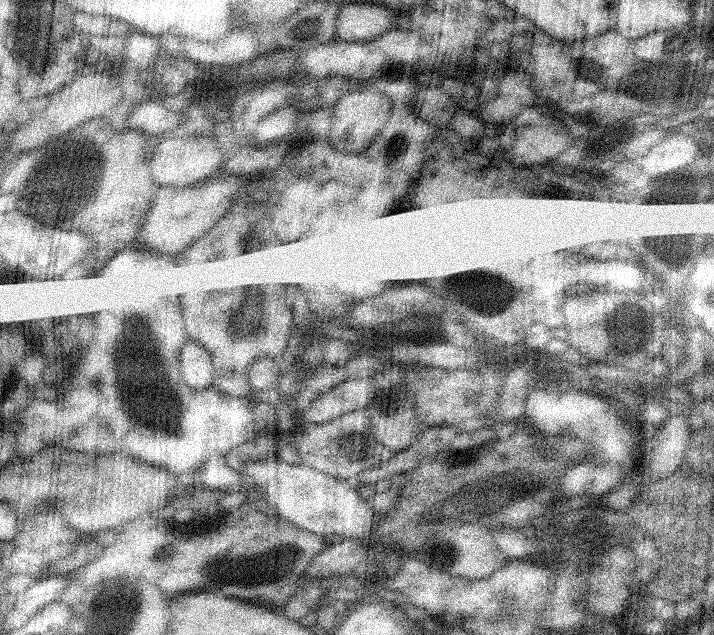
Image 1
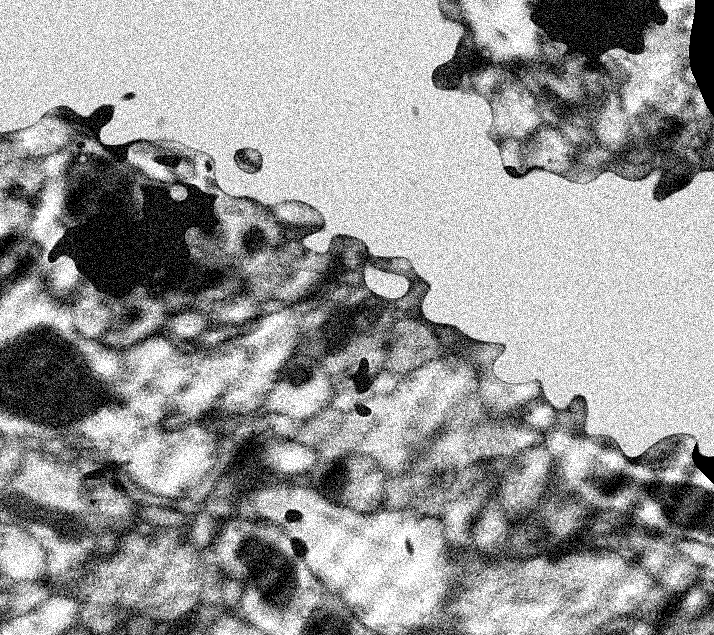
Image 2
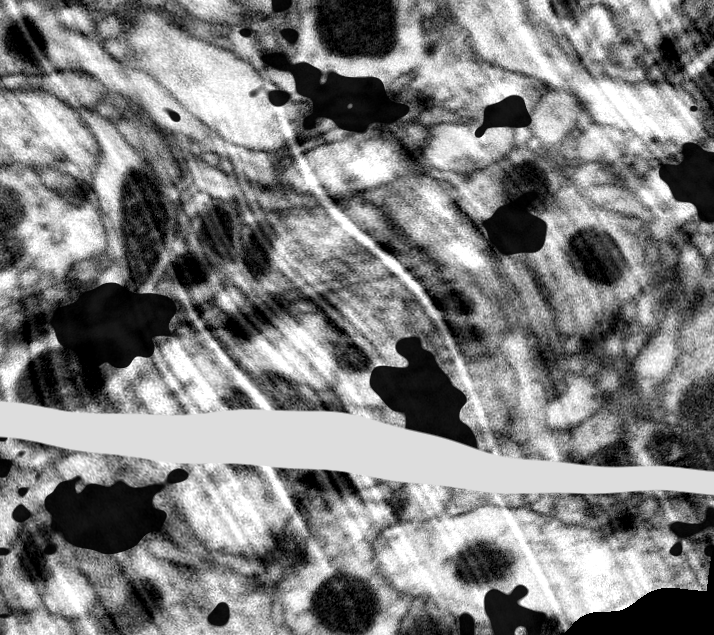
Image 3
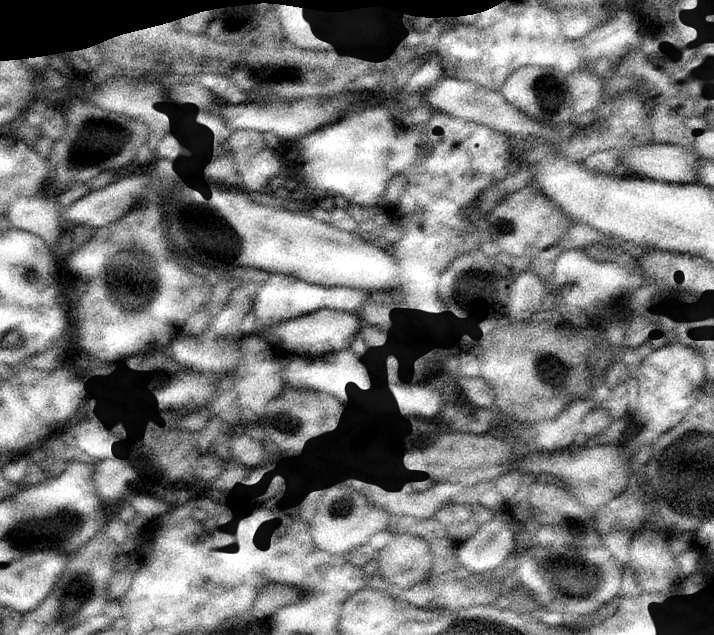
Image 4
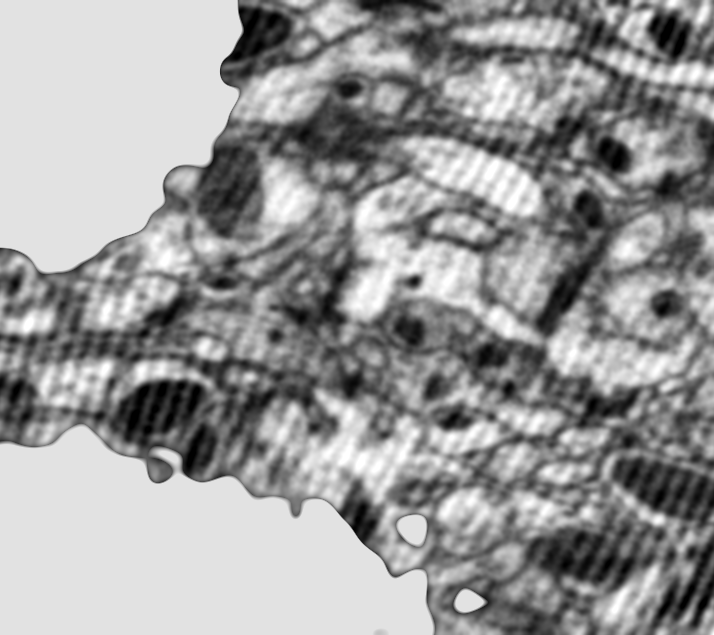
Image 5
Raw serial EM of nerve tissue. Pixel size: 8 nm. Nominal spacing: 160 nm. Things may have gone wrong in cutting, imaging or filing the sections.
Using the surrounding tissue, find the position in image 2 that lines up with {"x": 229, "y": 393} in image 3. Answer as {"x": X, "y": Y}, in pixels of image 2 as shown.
{"x": 162, "y": 417}

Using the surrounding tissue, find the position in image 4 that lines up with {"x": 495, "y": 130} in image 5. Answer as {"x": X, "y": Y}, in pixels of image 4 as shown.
{"x": 362, "y": 214}

